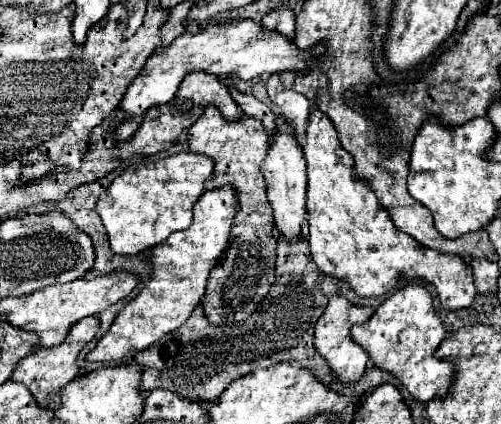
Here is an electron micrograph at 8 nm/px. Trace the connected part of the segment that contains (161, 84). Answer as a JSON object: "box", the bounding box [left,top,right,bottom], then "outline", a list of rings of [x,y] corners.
{"box":[115,19,309,143],"outline":[[[249,19],[223,23],[223,25],[209,25],[195,35],[183,33],[169,47],[165,47],[159,53],[153,53],[147,59],[141,73],[129,85],[119,105],[119,111],[125,115],[125,119],[117,123],[115,143],[127,141],[141,127],[141,117],[149,107],[169,103],[179,91],[179,85],[185,79],[185,75],[191,71],[205,71],[205,73],[217,75],[219,79],[227,79],[235,75],[243,81],[249,81],[263,73],[271,75],[287,69],[293,69],[297,73],[297,71],[303,71],[305,67],[309,67],[307,53],[299,53],[297,47],[289,43],[285,37],[281,37],[275,31],[267,31]]]}

